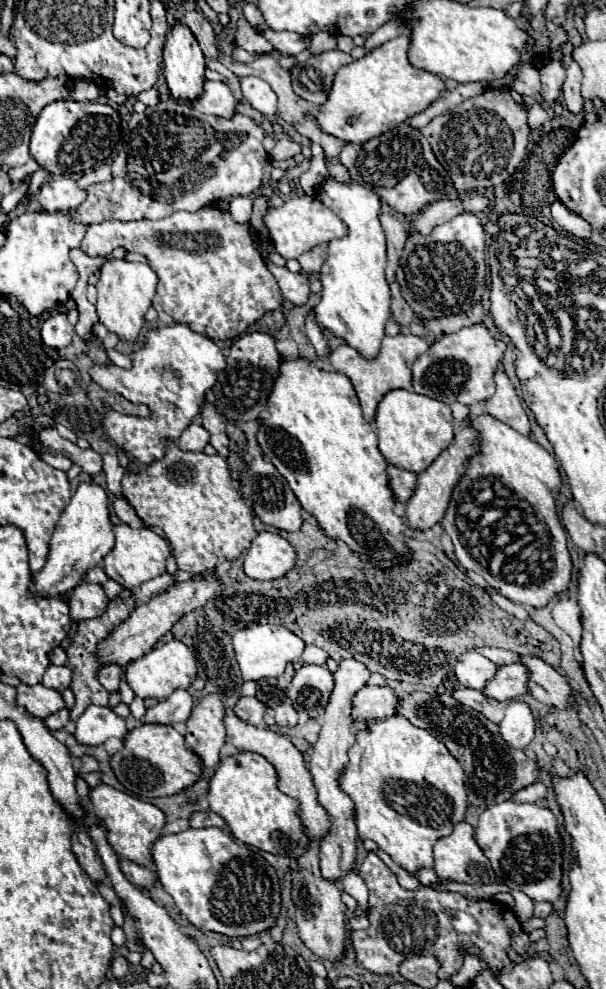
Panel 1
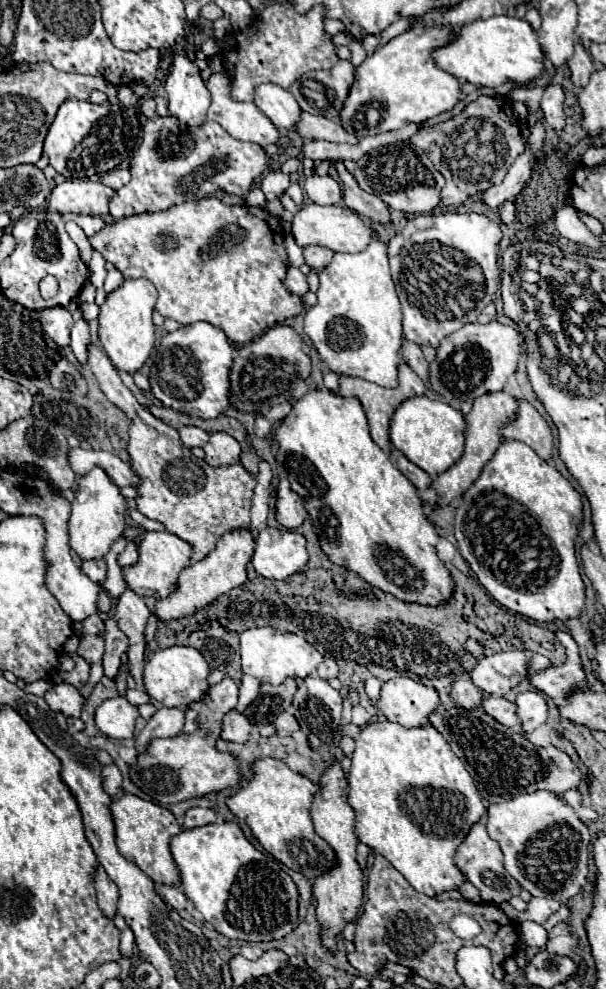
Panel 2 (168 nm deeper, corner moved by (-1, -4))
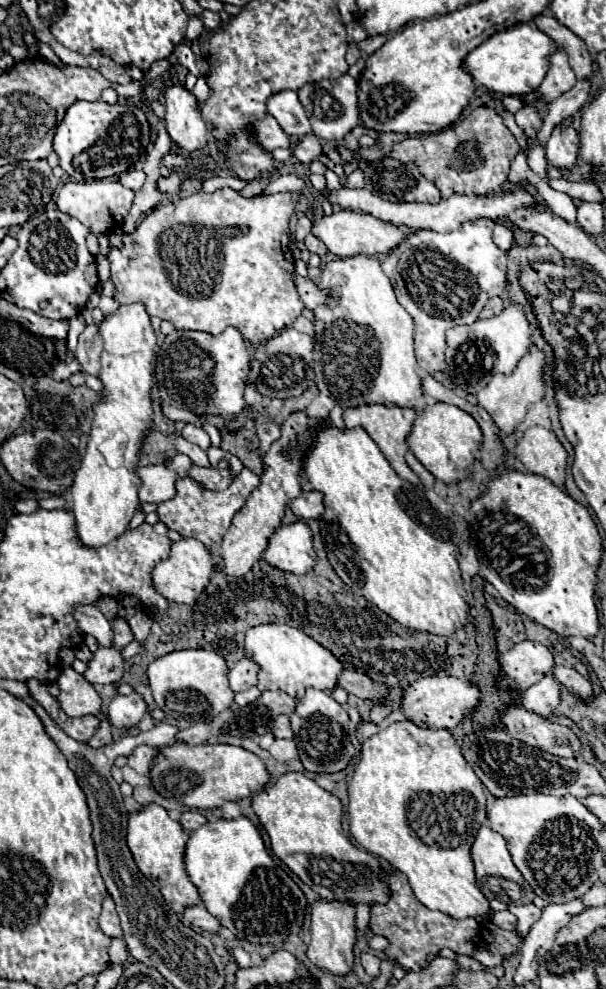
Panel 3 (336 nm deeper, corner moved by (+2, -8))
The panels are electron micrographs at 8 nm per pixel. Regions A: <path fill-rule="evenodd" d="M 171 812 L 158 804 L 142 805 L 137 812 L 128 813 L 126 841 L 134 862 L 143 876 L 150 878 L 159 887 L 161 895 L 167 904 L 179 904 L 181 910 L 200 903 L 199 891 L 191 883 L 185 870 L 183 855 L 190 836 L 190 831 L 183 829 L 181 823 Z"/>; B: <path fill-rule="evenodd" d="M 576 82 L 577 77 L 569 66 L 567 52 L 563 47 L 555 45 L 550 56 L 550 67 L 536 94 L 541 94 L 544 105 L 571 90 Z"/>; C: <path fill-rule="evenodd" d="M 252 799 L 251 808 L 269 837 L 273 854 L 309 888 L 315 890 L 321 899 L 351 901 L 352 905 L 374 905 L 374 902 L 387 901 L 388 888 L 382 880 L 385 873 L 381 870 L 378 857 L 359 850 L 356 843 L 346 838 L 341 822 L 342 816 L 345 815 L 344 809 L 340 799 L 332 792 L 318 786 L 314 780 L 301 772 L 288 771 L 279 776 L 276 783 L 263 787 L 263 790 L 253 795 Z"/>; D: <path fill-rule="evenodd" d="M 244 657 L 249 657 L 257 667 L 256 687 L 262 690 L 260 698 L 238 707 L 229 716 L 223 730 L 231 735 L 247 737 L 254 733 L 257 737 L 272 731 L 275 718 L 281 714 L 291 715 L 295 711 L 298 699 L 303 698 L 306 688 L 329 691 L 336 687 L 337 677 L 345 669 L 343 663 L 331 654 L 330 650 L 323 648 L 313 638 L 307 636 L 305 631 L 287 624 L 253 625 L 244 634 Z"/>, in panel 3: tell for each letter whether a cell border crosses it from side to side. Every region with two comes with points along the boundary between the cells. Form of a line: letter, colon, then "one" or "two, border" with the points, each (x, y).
A: one
B: one
C: one
D: two, border (262, 691), (281, 689), (297, 699)

